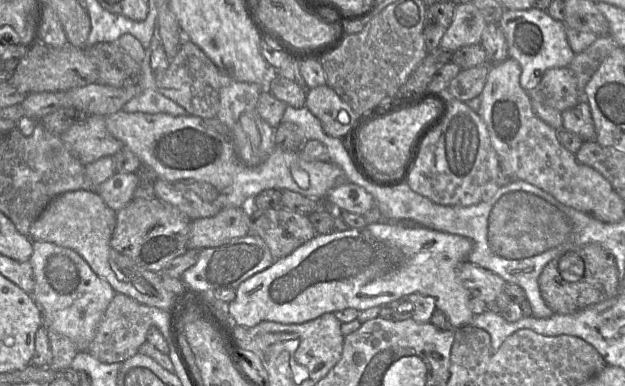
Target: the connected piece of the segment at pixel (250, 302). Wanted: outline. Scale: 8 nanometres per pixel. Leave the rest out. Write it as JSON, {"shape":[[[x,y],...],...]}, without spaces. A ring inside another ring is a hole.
{"shape":[[[376,222],[361,228],[316,235],[286,257],[276,260],[272,266],[243,281],[236,289],[236,298],[229,303],[229,314],[237,325],[244,327],[253,327],[262,321],[300,324],[325,313],[346,308],[364,311],[375,306],[386,306],[412,293],[420,293],[435,298],[436,308],[448,316],[452,329],[456,330],[471,325],[475,315],[468,306],[471,294],[458,277],[458,267],[467,261],[472,249],[473,241],[470,238],[422,225],[405,228]]]}

